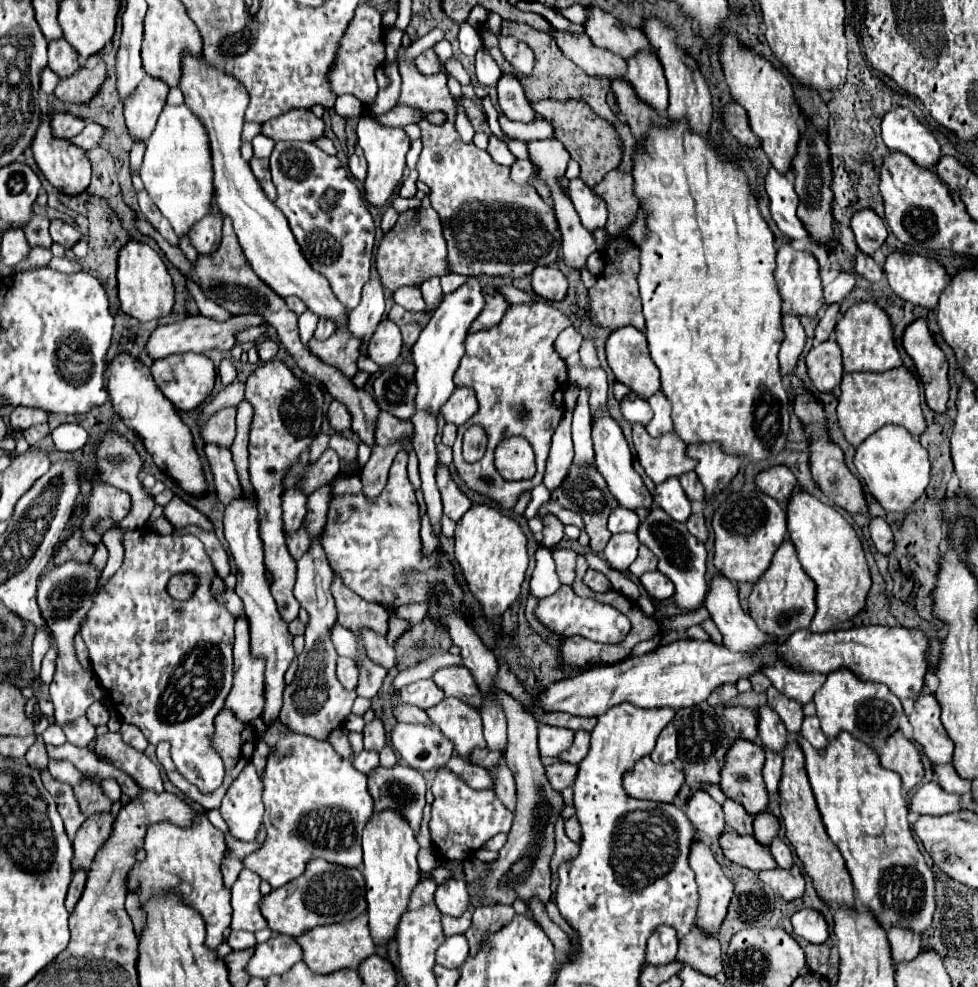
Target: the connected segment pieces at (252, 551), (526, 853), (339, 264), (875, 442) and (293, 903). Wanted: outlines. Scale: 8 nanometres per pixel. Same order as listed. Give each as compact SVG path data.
M242 492L240 498L234 498L226 506L224 514L224 538L230 546L230 552L234 556L236 564L236 594L244 602L244 610L250 622L250 636L252 636L252 654L266 658L266 708L262 714L262 720L266 724L272 724L278 720L280 704L282 704L282 692L284 692L284 672L288 670L292 658L296 656L292 640L294 636L288 632L288 624L282 620L282 616L276 610L276 602L270 594L268 582L264 580L264 550L258 530L258 510L252 500Z
M498 692L498 700L504 706L508 718L508 748L506 748L506 766L514 772L516 788L518 788L518 804L514 812L514 824L508 834L508 842L500 850L496 862L486 864L478 858L464 860L466 882L470 884L478 876L486 876L486 896L482 904L490 904L492 900L500 900L504 904L512 904L516 898L528 902L532 896L538 896L542 902L550 898L550 858L554 852L554 820L564 808L564 800L560 792L548 788L548 780L544 776L544 766L540 762L540 752L536 744L538 722L528 716L518 700L510 694Z
M308 142L276 144L270 156L270 170L278 192L274 204L288 218L304 258L330 282L334 296L346 308L356 308L360 290L370 278L376 234L374 218L368 210L368 202L364 202L362 190L350 180L336 156L328 156L316 144Z
M884 426L876 430L854 454L854 466L864 480L868 492L880 502L884 510L910 508L926 490L930 482L930 462L926 448L906 428Z
M322 858L308 860L308 866L302 876L284 884L282 888L272 890L260 902L260 910L262 910L262 916L266 918L268 926L278 934L288 934L294 938L302 936L304 932L308 932L316 926L362 916L362 914L366 914L366 908L368 908L366 882L364 882L360 868L338 866L338 864L326 862Z

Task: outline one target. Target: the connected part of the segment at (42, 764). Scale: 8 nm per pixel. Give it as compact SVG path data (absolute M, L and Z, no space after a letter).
M36 736L36 742L32 744L32 748L26 752L26 762L40 770L40 768L46 768L48 766L48 752L46 752L46 744L42 740L42 736Z

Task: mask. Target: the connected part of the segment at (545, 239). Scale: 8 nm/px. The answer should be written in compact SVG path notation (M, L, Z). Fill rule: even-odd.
M400 64L402 76L402 96L400 104L414 104L424 112L444 112L446 122L440 126L422 120L418 126L422 130L424 148L418 160L418 180L430 186L430 202L438 212L442 222L442 234L448 246L448 270L462 276L508 276L522 278L528 276L536 266L548 266L556 262L560 250L560 230L556 228L552 206L544 204L544 200L530 186L514 184L508 178L510 168L496 164L488 152L476 148L474 144L464 144L454 128L454 100L446 86L446 72L438 72L432 76L424 76L418 72L416 64Z

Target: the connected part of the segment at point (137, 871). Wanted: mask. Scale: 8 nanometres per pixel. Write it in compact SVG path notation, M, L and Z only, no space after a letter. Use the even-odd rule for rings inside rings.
M206 816L192 822L190 828L180 828L172 822L158 822L148 826L146 834L146 860L136 866L130 872L128 878L128 890L138 890L140 900L150 900L164 896L164 892L180 890L186 904L196 908L204 922L206 922L206 944L210 948L216 948L222 942L224 928L230 926L232 906L230 906L230 890L224 886L220 864L224 860L224 834L210 824ZM148 890L150 894L142 894Z

